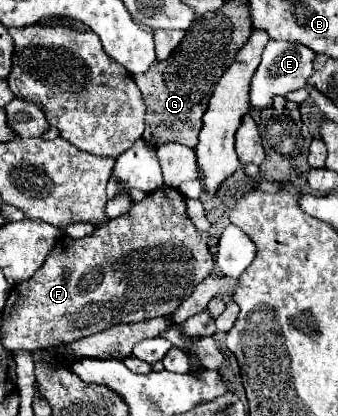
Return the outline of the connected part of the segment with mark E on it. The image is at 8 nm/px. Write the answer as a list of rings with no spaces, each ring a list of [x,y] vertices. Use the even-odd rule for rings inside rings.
[[[269,40],[269,44],[263,50],[263,60],[261,60],[259,68],[255,70],[255,76],[251,78],[251,86],[249,86],[251,112],[261,112],[261,110],[269,108],[273,104],[275,96],[287,96],[289,92],[303,88],[307,84],[309,76],[313,74],[313,60],[315,60],[315,52],[311,52],[307,46]]]

